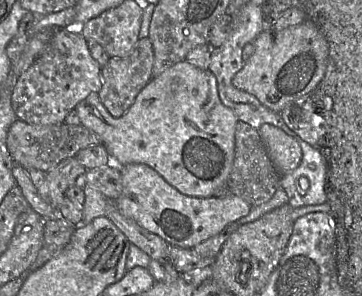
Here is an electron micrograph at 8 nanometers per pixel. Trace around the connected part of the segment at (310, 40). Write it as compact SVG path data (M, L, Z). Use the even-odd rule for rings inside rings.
M309 20L279 31L266 27L252 43L254 52L243 68L235 74L232 84L237 89L253 95L261 104L276 113L281 113L292 101L309 95L325 74L329 52L328 43L319 28Z

